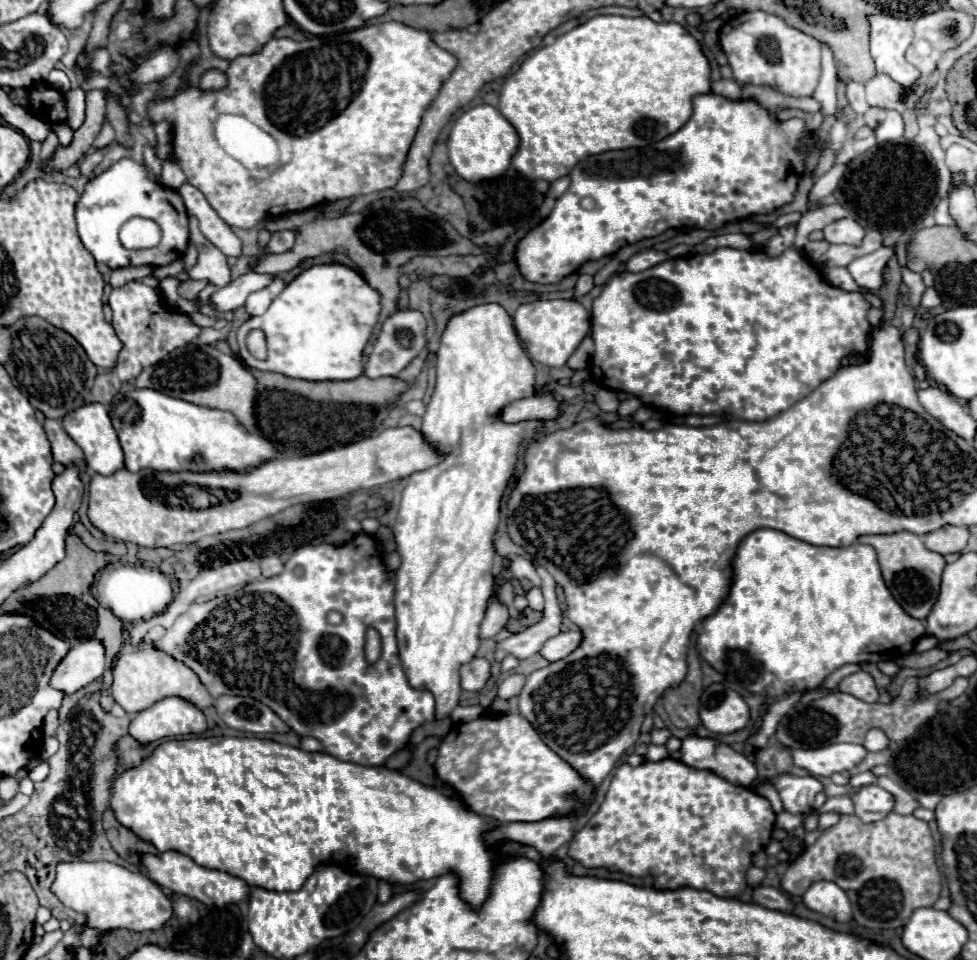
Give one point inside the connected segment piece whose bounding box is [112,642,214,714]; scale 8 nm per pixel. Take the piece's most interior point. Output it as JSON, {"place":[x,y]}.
{"place":[141,679]}

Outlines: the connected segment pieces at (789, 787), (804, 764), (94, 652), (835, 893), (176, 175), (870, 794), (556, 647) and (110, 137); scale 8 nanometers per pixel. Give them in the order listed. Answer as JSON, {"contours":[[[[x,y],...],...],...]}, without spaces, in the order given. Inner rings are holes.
{"contours":[[[[784,774],[780,778],[772,778],[772,782],[782,798],[784,810],[792,814],[808,814],[812,810],[814,794],[822,790],[822,784],[812,776],[796,778],[796,776]]],[[[830,744],[830,746],[822,746],[822,748],[812,748],[812,750],[800,750],[800,748],[792,750],[792,762],[794,762],[794,766],[808,770],[816,778],[820,778],[820,776],[832,776],[834,772],[850,770],[864,756],[866,756],[866,748],[858,746],[858,744]]],[[[88,640],[70,648],[66,658],[58,664],[52,686],[64,694],[74,694],[104,674],[104,644]]],[[[814,882],[806,890],[802,900],[810,910],[820,912],[828,918],[834,918],[838,922],[850,922],[852,920],[850,900],[848,900],[846,892],[840,890],[840,886],[836,886],[834,882]]],[[[164,161],[162,167],[162,182],[165,186],[178,189],[186,182],[186,176],[173,161]]],[[[874,784],[862,786],[860,792],[852,798],[852,802],[856,808],[856,816],[862,822],[878,822],[886,818],[894,806],[892,796]]],[[[570,630],[570,632],[562,632],[558,634],[556,638],[550,638],[540,654],[548,660],[548,662],[556,662],[556,660],[562,660],[566,658],[570,652],[574,652],[582,642],[582,632],[580,630]]],[[[104,122],[100,134],[98,134],[96,142],[94,142],[94,148],[106,148],[110,144],[114,144],[114,130],[112,130],[112,126],[108,122]]]]}

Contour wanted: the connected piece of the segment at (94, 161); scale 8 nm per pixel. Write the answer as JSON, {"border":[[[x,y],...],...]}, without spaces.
{"border":[[[96,150],[94,154],[86,154],[86,156],[80,160],[80,174],[82,174],[82,176],[90,176],[92,170],[100,164],[102,154],[104,154],[102,150]]]}

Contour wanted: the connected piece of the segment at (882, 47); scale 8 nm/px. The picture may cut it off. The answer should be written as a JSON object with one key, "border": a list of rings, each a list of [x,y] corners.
{"border":[[[876,14],[870,18],[870,34],[870,52],[876,70],[890,74],[902,86],[912,86],[918,78],[918,70],[904,58],[912,42],[912,22]]]}

